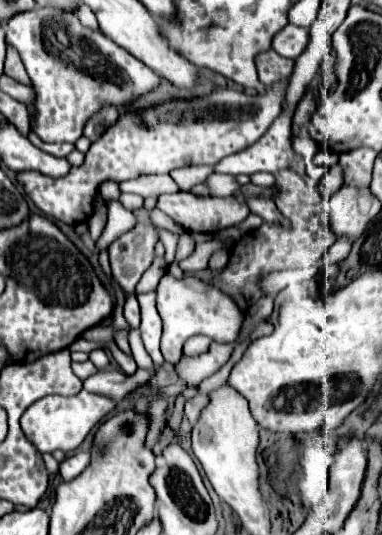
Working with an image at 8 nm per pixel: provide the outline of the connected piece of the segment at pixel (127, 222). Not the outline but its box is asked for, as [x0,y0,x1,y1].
[98,200,136,248]

